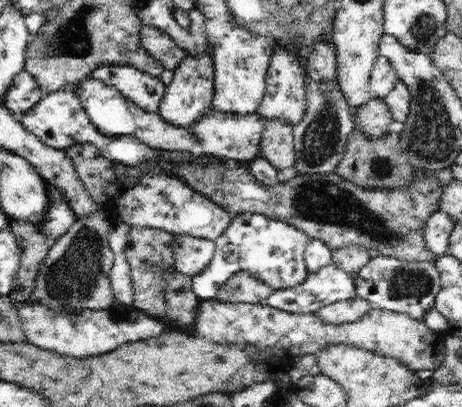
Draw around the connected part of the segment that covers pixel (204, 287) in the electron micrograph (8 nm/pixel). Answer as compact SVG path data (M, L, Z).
M236 213L230 220L230 226L222 233L215 241L216 249L210 264L191 278L192 290L200 300L216 298L218 289L223 289L227 280L240 271L248 271L274 291L294 288L309 276L305 261L309 237L294 225L264 214Z

